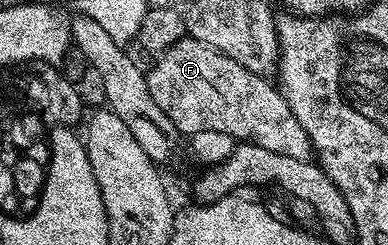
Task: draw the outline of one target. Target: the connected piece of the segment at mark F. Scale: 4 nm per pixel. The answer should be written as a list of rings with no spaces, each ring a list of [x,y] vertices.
[[[192,38],[175,42],[148,69],[147,79],[151,98],[171,118],[178,133],[219,130],[219,134],[231,134],[238,142],[251,142],[287,158],[307,160],[314,155],[307,130],[299,126],[299,118],[295,118],[280,87],[268,84],[266,77],[257,76],[239,66],[235,58],[227,58],[203,42]]]

